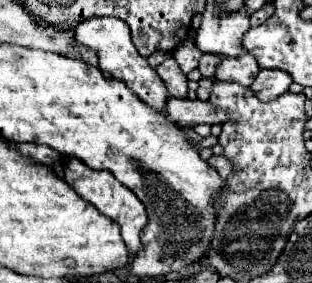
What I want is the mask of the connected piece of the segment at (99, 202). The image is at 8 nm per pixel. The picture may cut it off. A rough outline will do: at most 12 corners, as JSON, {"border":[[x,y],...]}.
{"border":[[65,162],[65,182],[121,226],[131,256],[143,250],[141,200],[109,170]]}

